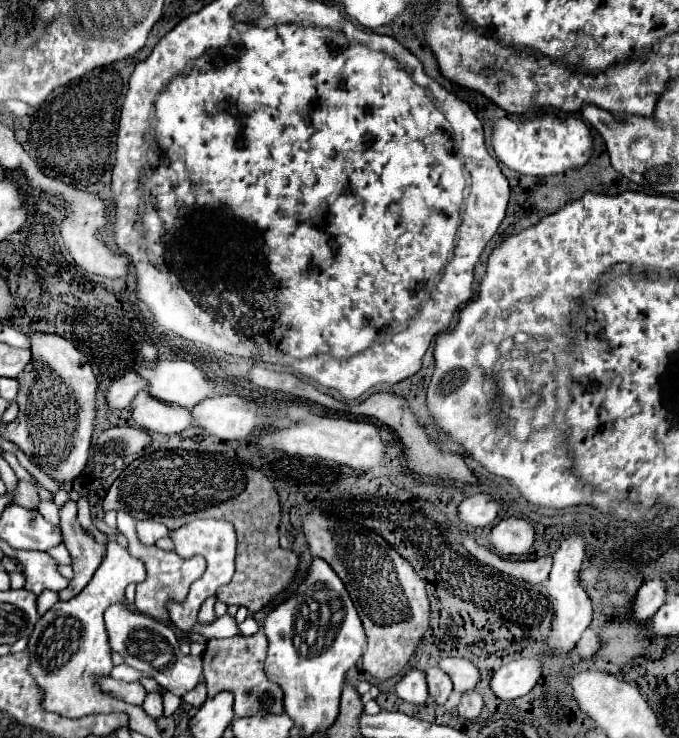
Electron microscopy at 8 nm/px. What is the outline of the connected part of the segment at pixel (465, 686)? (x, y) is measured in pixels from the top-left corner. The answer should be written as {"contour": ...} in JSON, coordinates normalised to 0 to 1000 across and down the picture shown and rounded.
{"contour":[[[663,890],[663,893],[651,893],[648,896],[648,907],[654,907],[666,925],[669,934],[675,939],[689,939],[698,936],[704,923],[707,923],[707,909],[704,904],[698,904],[689,893],[677,893],[677,890]]]}

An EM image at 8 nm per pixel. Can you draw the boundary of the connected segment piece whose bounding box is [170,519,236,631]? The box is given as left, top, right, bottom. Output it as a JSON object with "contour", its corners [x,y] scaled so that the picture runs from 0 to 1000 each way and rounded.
{"contour":[[[289,703],[280,706],[250,722],[250,730],[256,736],[256,747],[262,752],[297,752],[303,757],[303,774],[300,779],[286,787],[283,801],[277,804],[274,814],[262,820],[262,833],[250,833],[250,841],[265,855],[280,855],[289,847],[289,836],[295,828],[295,820],[306,809],[318,809],[318,801],[333,793],[345,779],[345,752],[348,752],[348,720],[336,706],[318,706],[318,703]]]}

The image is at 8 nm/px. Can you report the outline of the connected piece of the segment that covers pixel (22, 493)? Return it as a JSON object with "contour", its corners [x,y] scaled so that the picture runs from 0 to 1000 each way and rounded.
{"contour":[[[29,652],[27,654],[27,663],[24,663],[24,682],[29,687],[38,687],[38,690],[56,690],[56,682],[59,682],[59,673],[53,668],[53,663],[38,654],[38,652]]]}

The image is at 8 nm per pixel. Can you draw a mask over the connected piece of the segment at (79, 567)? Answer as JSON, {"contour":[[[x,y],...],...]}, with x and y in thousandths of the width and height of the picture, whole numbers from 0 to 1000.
{"contour":[[[100,679],[88,690],[88,714],[94,722],[94,738],[103,747],[106,755],[106,771],[109,782],[103,785],[100,795],[88,801],[88,812],[100,814],[112,809],[135,785],[138,774],[147,768],[153,752],[156,752],[156,738],[141,736],[135,728],[124,722],[124,717],[115,709],[112,701],[112,682]]]}

